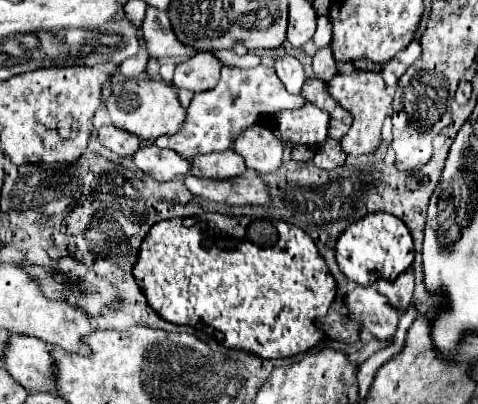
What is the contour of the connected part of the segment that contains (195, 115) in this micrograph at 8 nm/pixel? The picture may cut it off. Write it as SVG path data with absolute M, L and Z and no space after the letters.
M257 66L251 70L243 68L229 68L221 70L221 80L215 88L195 94L191 106L187 108L185 126L177 134L163 134L153 142L159 148L175 150L185 160L193 160L197 154L209 152L223 152L229 150L245 128L253 126L259 116L275 114L281 110L295 110L301 108L305 98L301 94L289 94L283 88L283 82L277 78L273 68Z

